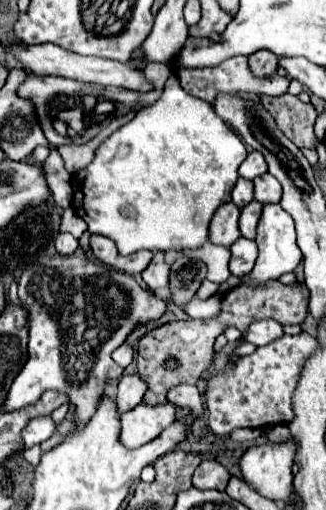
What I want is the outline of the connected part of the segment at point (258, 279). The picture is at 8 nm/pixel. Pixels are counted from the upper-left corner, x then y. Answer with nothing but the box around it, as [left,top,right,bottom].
[221,204,303,294]

